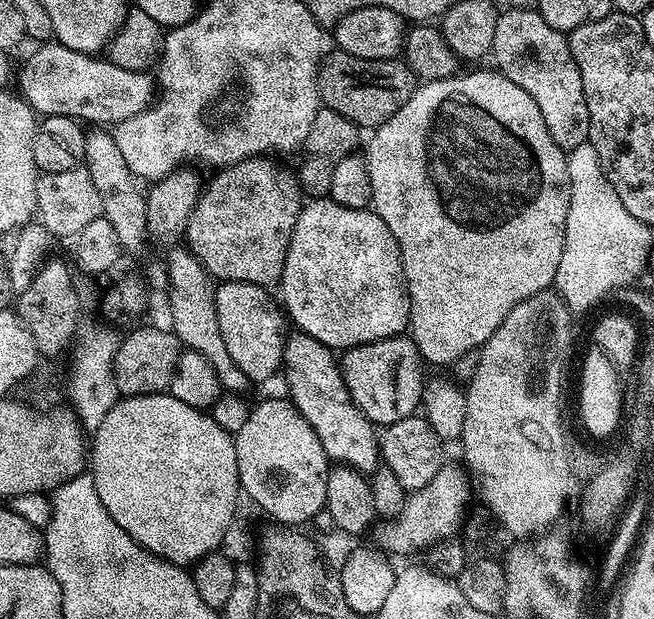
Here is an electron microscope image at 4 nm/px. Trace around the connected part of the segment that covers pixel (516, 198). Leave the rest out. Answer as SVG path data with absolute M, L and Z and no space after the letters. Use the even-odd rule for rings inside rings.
M498 70L492 72L468 72L465 76L454 74L445 80L429 80L421 83L415 92L410 94L406 106L398 110L386 122L371 133L368 140L368 173L370 174L370 190L372 191L371 209L379 214L382 222L390 226L390 234L394 234L394 242L398 242L398 250L402 258L404 284L408 288L408 328L410 339L416 343L420 351L421 361L425 365L445 364L451 366L467 352L474 352L484 347L484 343L502 326L506 314L518 306L526 298L539 292L547 292L555 282L558 264L561 261L563 240L566 238L567 212L570 210L571 182L567 176L568 157L550 138L550 130L546 130L546 122L542 122L542 114L538 110L538 102L522 90L522 86L514 86L510 78L506 78Z

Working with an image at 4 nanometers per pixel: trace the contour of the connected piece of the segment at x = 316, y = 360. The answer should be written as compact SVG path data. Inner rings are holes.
M296 330L293 333L293 336L291 333L287 337L284 346L282 377L284 376L285 382L288 383L287 395L302 414L302 418L310 422L314 434L318 434L318 442L322 442L322 450L328 455L329 461L350 464L359 472L370 474L381 463L377 425L368 420L366 414L362 414L362 410L350 398L346 382L340 373L337 353L322 342L310 338L305 332Z

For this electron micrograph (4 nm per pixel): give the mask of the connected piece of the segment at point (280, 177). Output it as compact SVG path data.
M267 155L249 156L236 164L227 165L215 173L212 181L203 185L194 214L190 214L186 229L187 247L195 254L209 276L217 281L250 282L259 288L279 285L286 266L290 238L302 207L302 193L297 173L275 164Z

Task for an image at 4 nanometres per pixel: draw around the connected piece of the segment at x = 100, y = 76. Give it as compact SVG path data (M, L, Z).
M48 42L43 46L37 47L40 48L36 53L33 54L32 57L29 58L28 61L24 64L24 69L19 69L18 72L18 80L20 76L20 88L18 87L19 95L23 96L24 101L27 102L32 107L32 111L39 114L41 117L45 116L70 116L81 122L87 122L89 120L89 125L92 126L115 126L117 124L122 123L124 120L129 120L130 118L134 118L138 114L142 114L146 111L147 108L152 107L154 103L154 97L152 97L152 84L154 88L154 80L148 72L135 72L134 70L122 70L122 66L114 66L111 60L107 58L101 58L96 54L89 54L86 52L79 52L78 50L70 50L65 46L65 44L61 44L59 42Z

